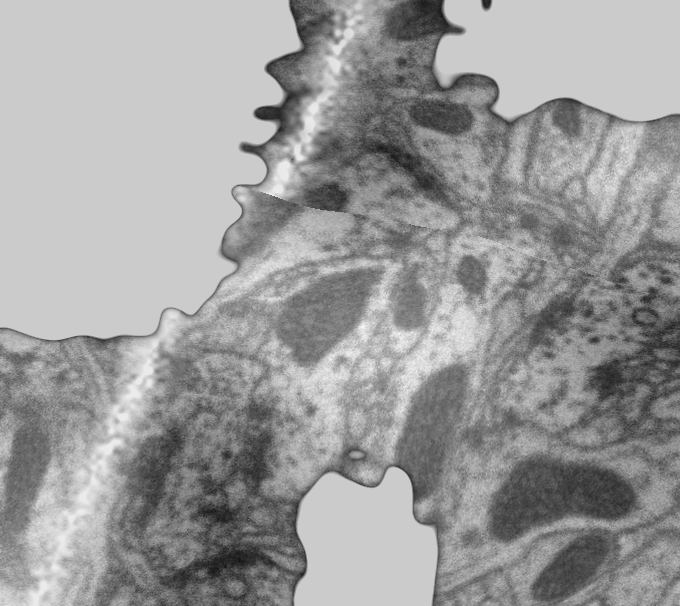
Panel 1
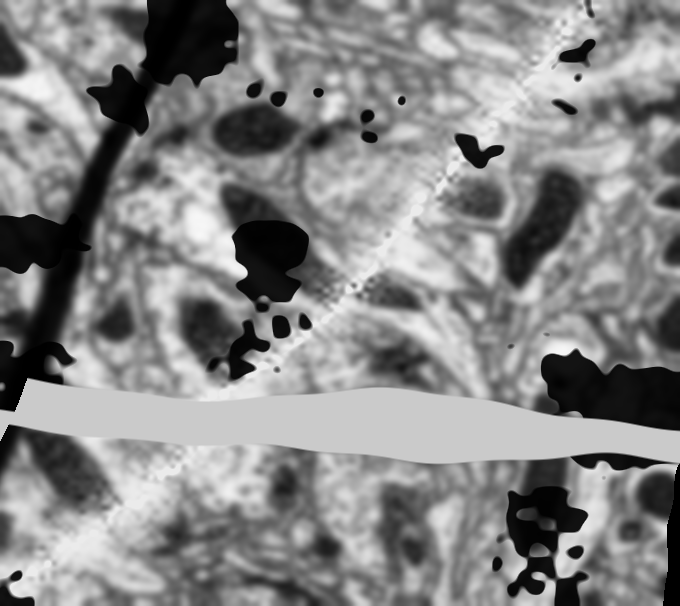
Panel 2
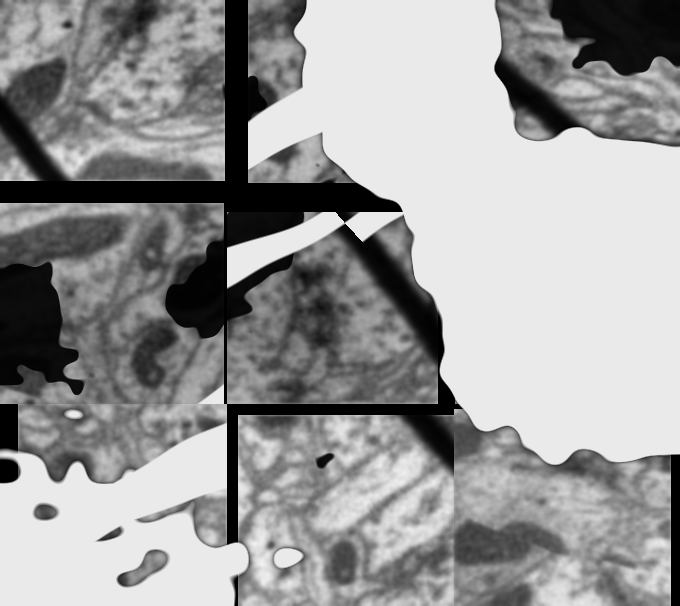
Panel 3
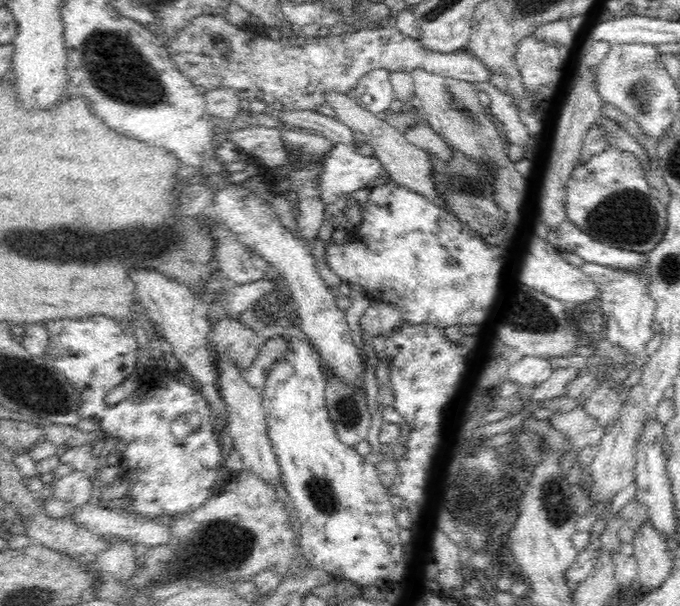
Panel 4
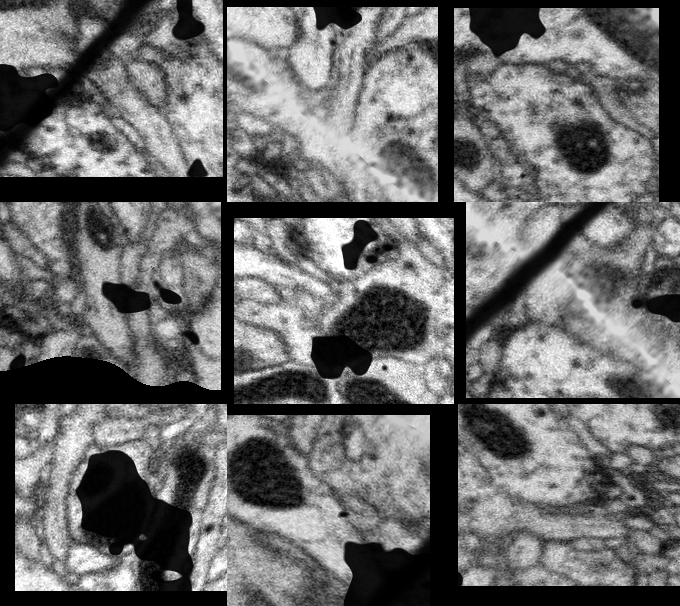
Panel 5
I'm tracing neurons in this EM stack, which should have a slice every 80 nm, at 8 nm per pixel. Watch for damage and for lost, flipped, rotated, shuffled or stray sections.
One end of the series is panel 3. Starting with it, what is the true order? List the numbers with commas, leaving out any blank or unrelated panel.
3, 1, 2, 5, 4

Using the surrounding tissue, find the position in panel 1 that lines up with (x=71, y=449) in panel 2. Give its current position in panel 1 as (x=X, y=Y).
(x=421, y=410)

